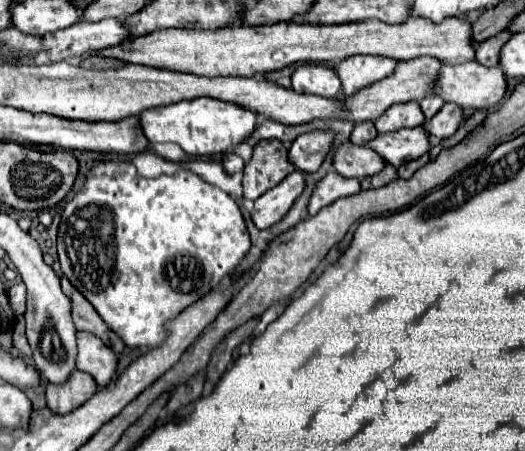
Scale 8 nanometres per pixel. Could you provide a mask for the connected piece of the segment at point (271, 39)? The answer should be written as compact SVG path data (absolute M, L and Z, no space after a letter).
M409 17L403 23L387 25L375 19L345 25L307 25L307 23L275 23L275 25L233 25L215 31L203 29L161 29L143 37L127 39L99 55L123 59L129 63L143 63L173 71L187 71L205 77L239 75L253 77L257 73L271 73L293 63L339 63L351 55L385 55L399 61L415 57L437 57L447 65L467 63L475 57L473 25L469 17L451 17L443 23Z

